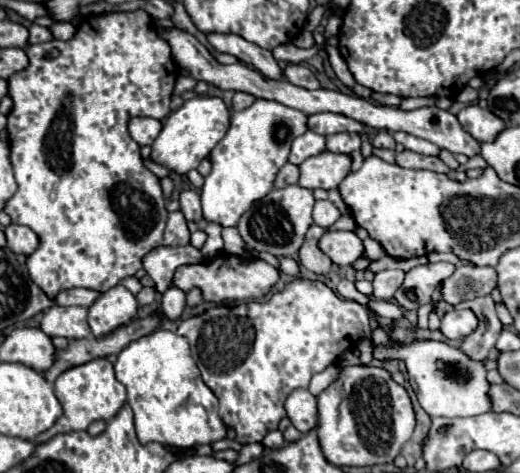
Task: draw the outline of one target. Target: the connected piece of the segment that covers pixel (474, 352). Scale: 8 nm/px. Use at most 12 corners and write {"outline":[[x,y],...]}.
{"outline":[[491,295],[463,301],[479,317],[477,329],[463,339],[461,349],[483,361],[495,347],[503,325]]}

